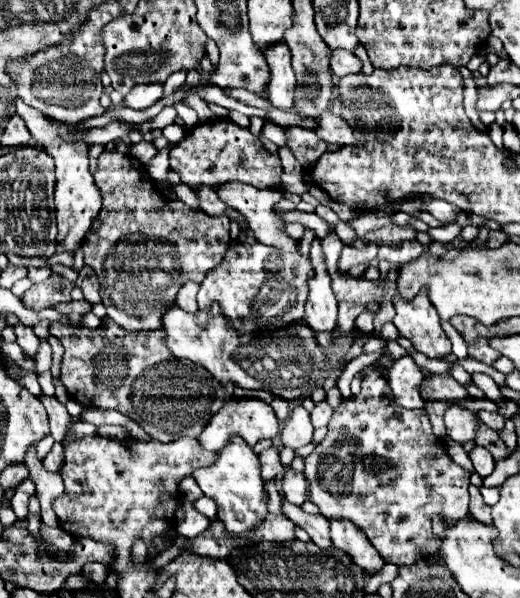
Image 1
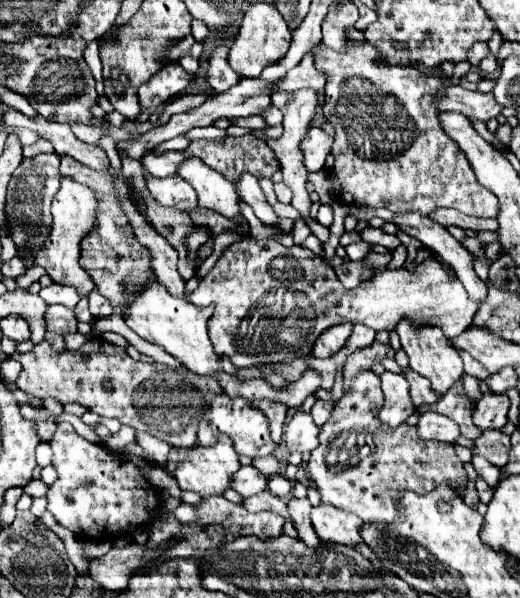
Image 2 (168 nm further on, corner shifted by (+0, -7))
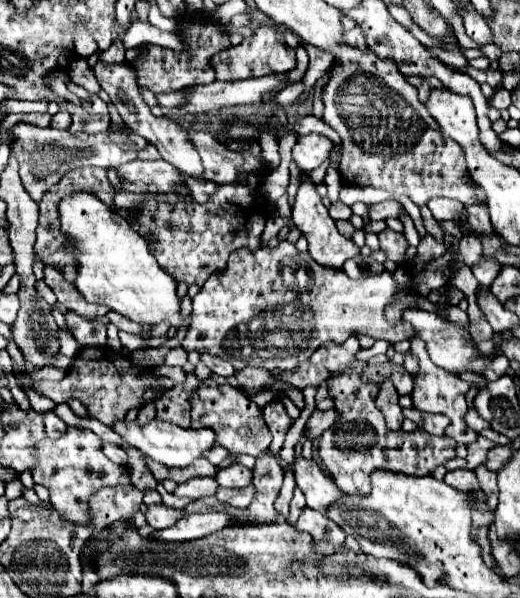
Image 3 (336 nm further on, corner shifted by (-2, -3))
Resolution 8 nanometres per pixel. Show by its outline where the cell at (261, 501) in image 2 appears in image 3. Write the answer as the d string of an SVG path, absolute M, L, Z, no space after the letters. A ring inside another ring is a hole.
M253 485L243 487L243 489L223 489L223 487L219 487L219 489L217 489L217 497L219 497L223 503L231 505L231 507L245 509L245 507L249 507L249 503L253 501Z

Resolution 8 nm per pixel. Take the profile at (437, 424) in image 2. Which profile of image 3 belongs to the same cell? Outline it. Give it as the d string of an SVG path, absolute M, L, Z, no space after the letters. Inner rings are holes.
M405 409L405 417L409 417L409 415L413 415L413 421L417 423L419 429L433 433L433 435L443 435L443 431L449 427L449 419L445 419L443 415L429 415L429 413L421 413L417 409L413 409L413 411Z

